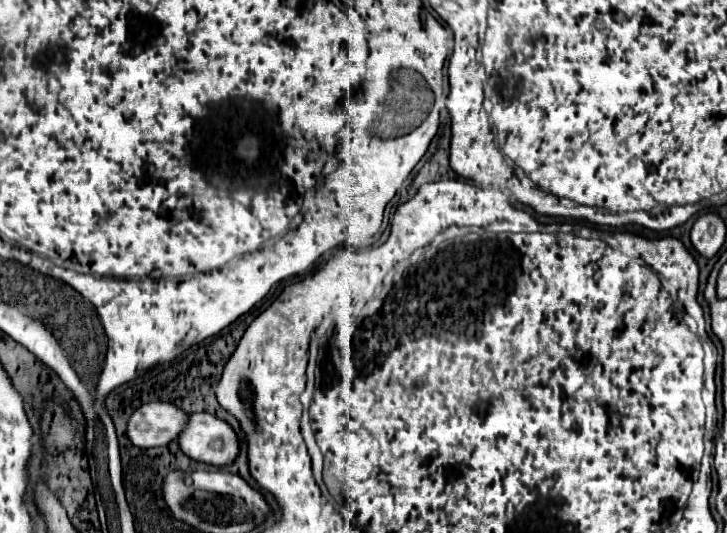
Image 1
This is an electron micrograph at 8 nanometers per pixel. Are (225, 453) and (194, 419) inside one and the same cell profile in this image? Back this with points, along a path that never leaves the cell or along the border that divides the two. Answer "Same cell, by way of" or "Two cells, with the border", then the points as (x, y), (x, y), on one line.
Same cell, by way of (226, 437), (203, 429)

